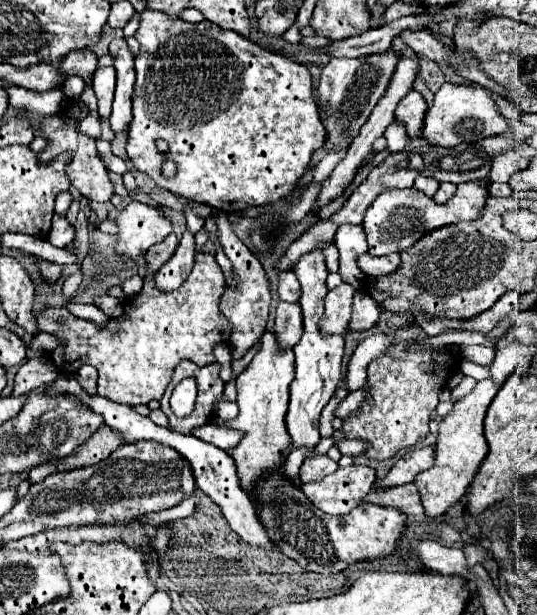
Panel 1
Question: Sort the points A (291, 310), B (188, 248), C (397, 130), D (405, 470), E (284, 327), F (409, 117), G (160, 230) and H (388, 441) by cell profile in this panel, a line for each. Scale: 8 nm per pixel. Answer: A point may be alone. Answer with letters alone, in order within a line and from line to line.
A E
B
C
D
F
G
H

